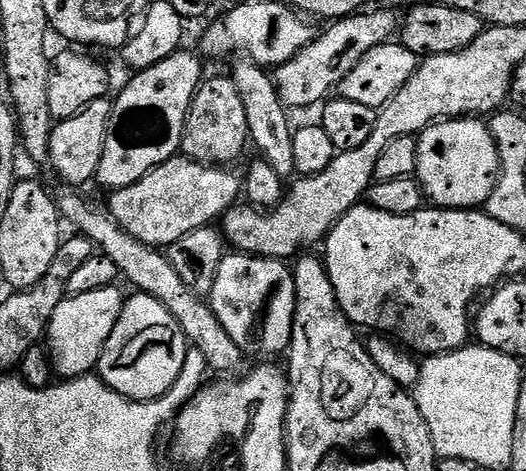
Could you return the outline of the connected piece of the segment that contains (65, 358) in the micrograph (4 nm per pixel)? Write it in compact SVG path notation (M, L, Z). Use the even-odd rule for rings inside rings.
M112 285L96 292L68 296L60 308L56 308L44 338L48 343L50 364L59 379L81 378L97 367L104 344L108 336L112 336L112 328L116 328L116 320L122 311L124 294L118 289L117 285Z

